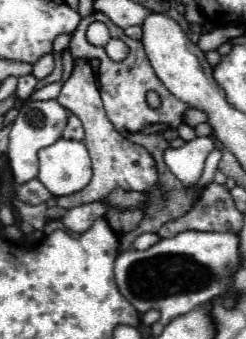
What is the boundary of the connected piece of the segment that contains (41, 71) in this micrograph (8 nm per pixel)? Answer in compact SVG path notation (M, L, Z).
M46 53L46 55L42 55L42 59L38 59L38 63L34 63L32 75L34 75L36 79L44 79L46 75L52 73L52 69L54 69L54 59L52 59L50 53Z

